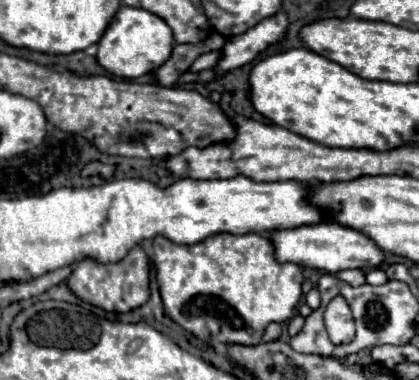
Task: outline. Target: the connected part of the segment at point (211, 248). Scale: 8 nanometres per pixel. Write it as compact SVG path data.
M216 234L200 244L180 246L164 236L154 238L152 264L164 304L164 314L180 324L196 338L208 336L208 322L216 322L220 332L216 340L224 344L260 344L260 338L270 322L286 322L292 318L294 308L302 296L302 268L298 264L280 264L274 260L274 248L264 236L232 236Z

